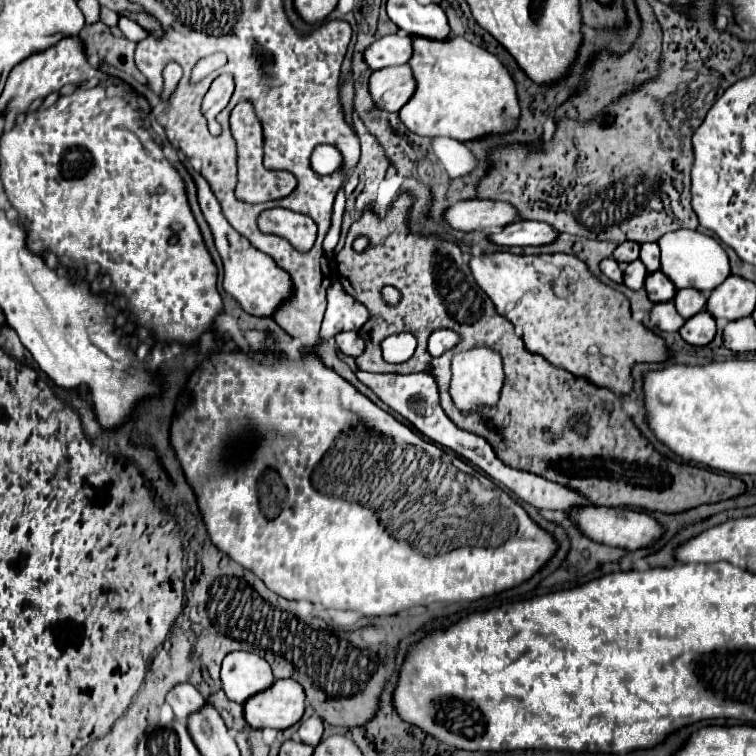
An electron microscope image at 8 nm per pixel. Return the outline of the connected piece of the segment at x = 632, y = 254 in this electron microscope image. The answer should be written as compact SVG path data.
M624 241L616 247L614 251L614 259L618 263L630 263L630 261L636 261L640 257L640 245L638 243L630 243L630 241Z

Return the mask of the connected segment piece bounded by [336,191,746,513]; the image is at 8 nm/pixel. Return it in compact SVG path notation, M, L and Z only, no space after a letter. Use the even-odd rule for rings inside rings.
M408 191L396 195L384 217L378 217L372 207L366 207L362 217L352 223L344 249L336 255L338 273L350 283L350 287L344 287L344 291L356 301L364 303L372 315L370 321L360 329L366 349L356 359L358 369L398 375L432 371L440 391L440 405L456 427L484 437L492 445L498 459L502 459L506 465L544 475L546 479L566 487L574 487L594 505L682 513L704 503L718 503L746 493L742 479L716 471L712 473L696 465L682 463L680 469L678 463L672 465L668 459L670 469L662 471L666 457L660 455L652 443L640 435L634 421L622 411L618 395L608 389L600 389L586 379L572 375L570 371L558 369L538 355L530 355L524 349L522 339L516 337L512 323L496 313L492 301L482 289L478 291L470 267L462 259L460 247L438 235L426 237L410 231L408 217L412 201L414 197ZM356 235L366 235L370 239L370 247L364 253L356 253L352 249ZM384 285L392 285L402 293L398 305L388 307L388 303L384 303ZM436 329L452 329L460 335L460 343L440 357L432 357L428 353L428 337ZM400 331L410 331L418 339L418 347L408 361L392 365L382 359L380 343L388 335ZM480 345L490 345L502 355L506 383L498 407L488 409L484 421L472 421L464 419L464 415L458 415L458 411L454 411L454 403L450 403L450 359L454 353L466 347ZM572 421L582 421L586 425L586 433L568 433L568 423Z

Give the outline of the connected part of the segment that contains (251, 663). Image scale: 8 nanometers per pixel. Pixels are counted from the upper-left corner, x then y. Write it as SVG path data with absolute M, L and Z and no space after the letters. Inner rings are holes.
M234 651L222 661L222 685L228 699L246 703L252 695L272 687L274 675L266 659L256 653Z

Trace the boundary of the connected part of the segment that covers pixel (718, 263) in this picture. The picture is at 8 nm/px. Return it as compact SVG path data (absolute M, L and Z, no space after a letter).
M680 229L670 235L664 235L658 241L662 249L662 271L664 275L678 287L678 289L698 289L698 291L714 291L720 283L726 281L730 275L730 265L728 265L728 255L722 249L722 245L712 239L710 235L696 233L690 229Z

